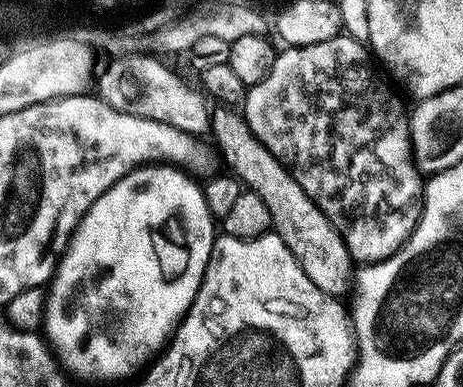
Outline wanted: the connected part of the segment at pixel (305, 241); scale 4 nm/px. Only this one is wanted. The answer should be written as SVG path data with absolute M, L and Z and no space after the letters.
M218 106L210 116L210 134L219 153L224 154L235 177L249 190L256 192L268 207L273 231L284 240L285 246L297 258L305 275L321 291L334 297L347 293L352 280L352 259L343 238L324 216L321 208L304 192L290 170L258 140L242 116L229 107Z

